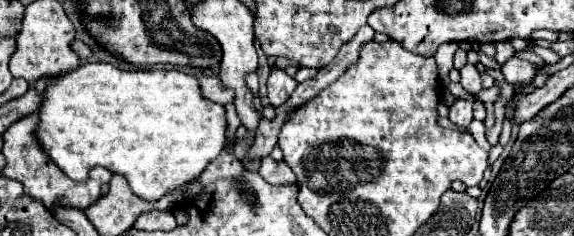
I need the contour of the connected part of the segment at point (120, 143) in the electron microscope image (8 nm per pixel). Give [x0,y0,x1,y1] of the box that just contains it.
[38,63,226,201]

